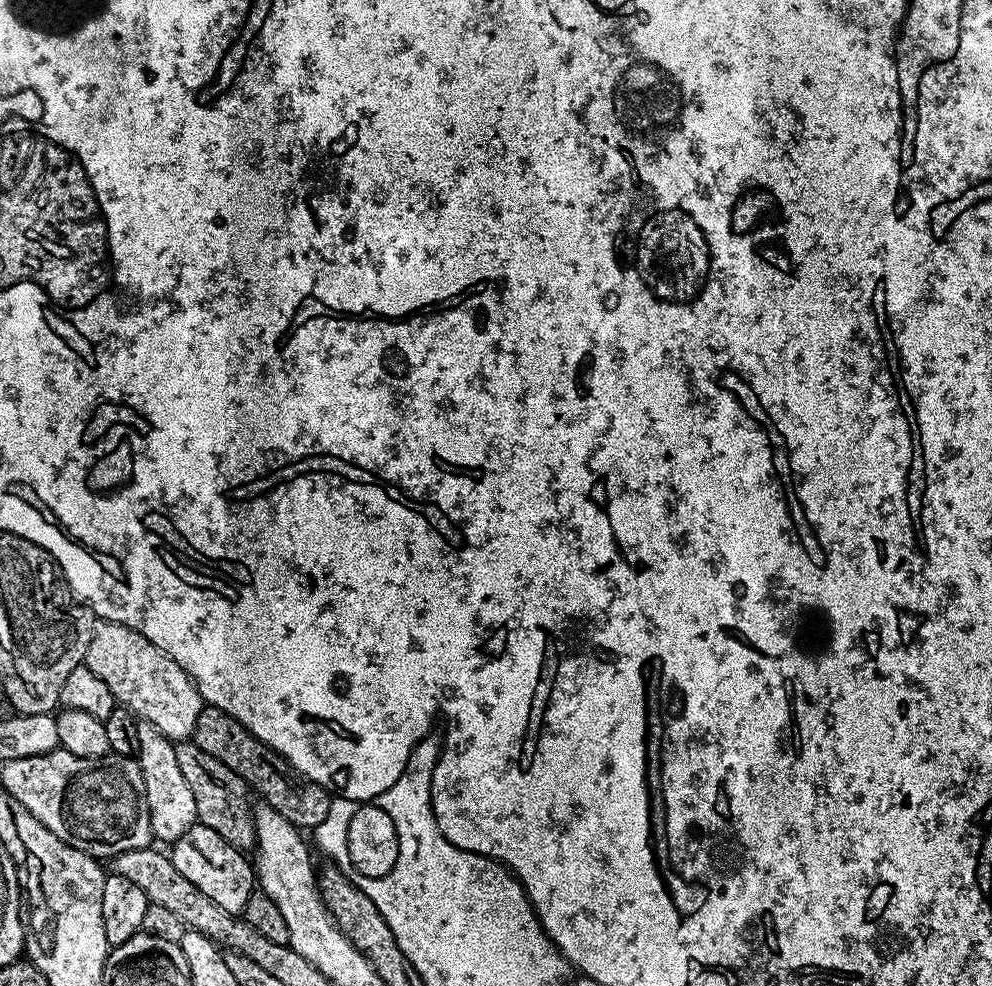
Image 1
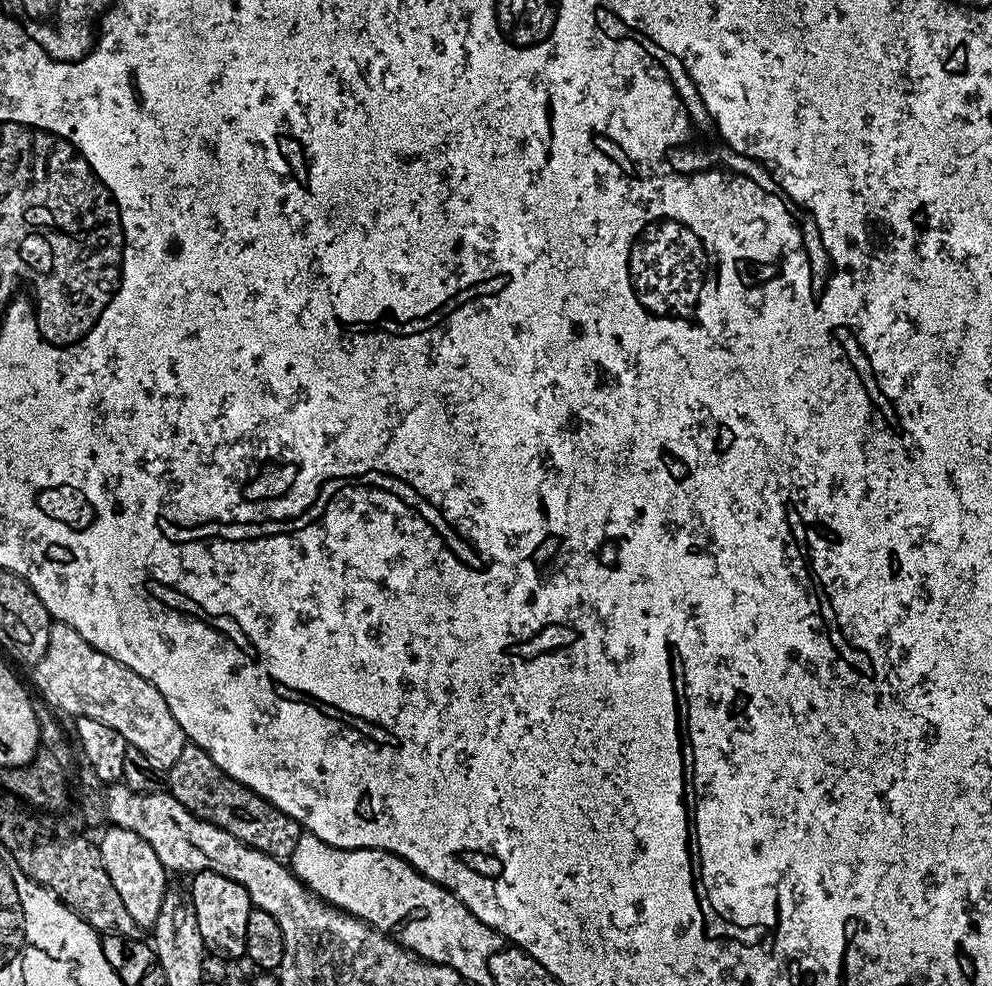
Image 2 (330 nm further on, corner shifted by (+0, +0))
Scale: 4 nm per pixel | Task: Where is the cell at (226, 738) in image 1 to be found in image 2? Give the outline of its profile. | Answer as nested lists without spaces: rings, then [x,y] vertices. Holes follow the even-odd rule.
[[[185,743],[174,766],[166,769],[166,788],[174,798],[178,798],[178,802],[182,802],[182,806],[186,806],[186,810],[190,810],[190,814],[234,834],[234,838],[243,844],[262,850],[275,860],[291,861],[294,846],[298,846],[298,838],[302,834],[298,821],[290,818],[290,814],[282,814],[278,806],[254,794],[254,790],[242,786],[242,782],[227,776],[214,762],[214,758],[210,758],[210,754],[206,754],[206,750],[196,744]]]

